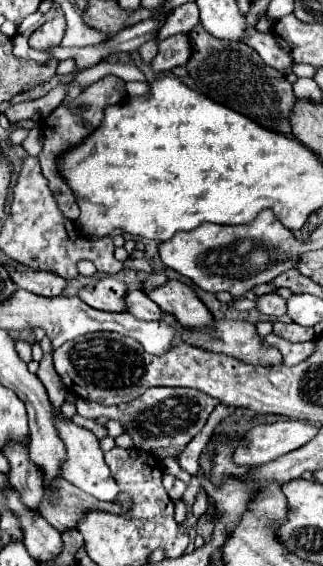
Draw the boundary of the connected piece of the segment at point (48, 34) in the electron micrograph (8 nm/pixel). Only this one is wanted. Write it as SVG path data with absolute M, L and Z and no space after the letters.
M55 17L31 33L29 45L33 49L57 47L63 39L63 33L65 33L65 17Z

